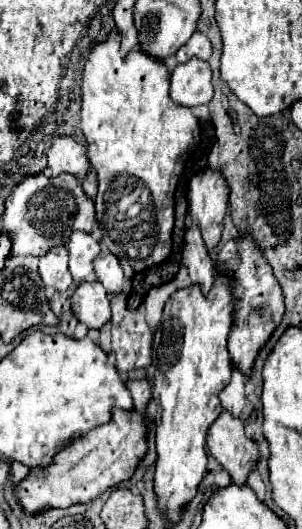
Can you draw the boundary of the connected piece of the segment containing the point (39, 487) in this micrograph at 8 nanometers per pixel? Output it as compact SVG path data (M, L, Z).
M116 409L108 425L92 429L88 437L80 437L76 445L70 445L64 453L56 453L48 469L32 469L30 475L16 485L16 499L28 513L36 513L48 507L70 507L74 503L88 503L110 487L128 481L134 475L136 465L146 453L146 415L132 411L122 413Z

